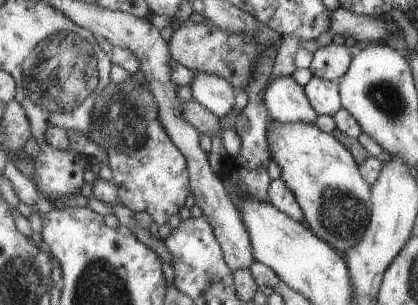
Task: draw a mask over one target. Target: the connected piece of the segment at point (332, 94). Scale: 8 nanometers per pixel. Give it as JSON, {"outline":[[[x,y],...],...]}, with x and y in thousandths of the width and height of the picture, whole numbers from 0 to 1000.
{"outline":[[[749,246],[730,292],[746,354],[763,377],[797,384],[821,351],[811,266],[787,266]]]}

